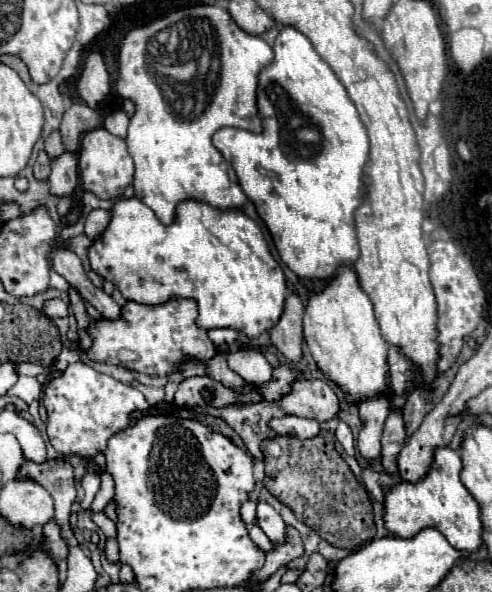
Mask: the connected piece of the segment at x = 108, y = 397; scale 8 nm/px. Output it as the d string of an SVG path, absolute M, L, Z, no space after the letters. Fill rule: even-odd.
M85 362L69 364L61 376L53 378L43 390L43 404L49 416L47 436L53 448L61 456L77 454L85 458L103 452L111 436L135 424L135 412L145 412L149 408L149 402L137 388L101 374Z

